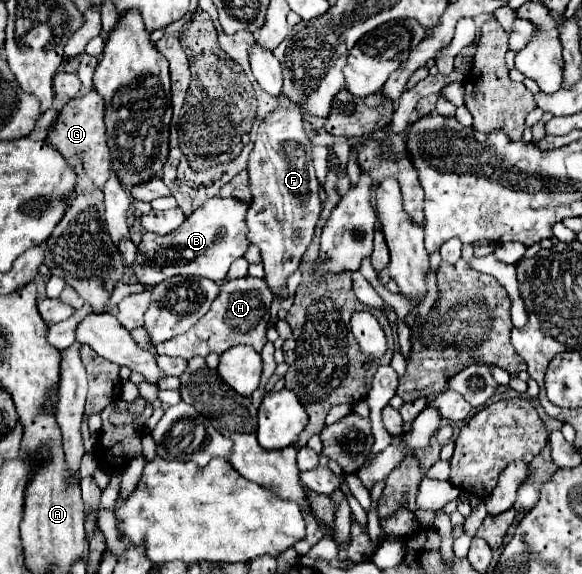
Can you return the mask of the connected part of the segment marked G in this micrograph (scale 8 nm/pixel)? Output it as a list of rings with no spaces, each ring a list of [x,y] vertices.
[[[88,91],[82,97],[74,97],[68,105],[64,105],[54,121],[54,131],[46,139],[50,145],[54,145],[66,159],[68,157],[80,157],[84,161],[84,171],[88,177],[98,185],[104,187],[110,175],[110,149],[106,143],[106,129],[104,129],[104,101],[96,91]]]

